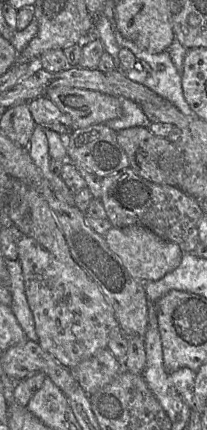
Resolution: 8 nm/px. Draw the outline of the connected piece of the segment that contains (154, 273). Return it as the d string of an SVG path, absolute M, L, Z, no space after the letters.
M140 225L121 228L113 226L104 238L109 248L121 259L128 273L144 284L159 280L175 270L180 265L184 254L176 243L162 239L150 229Z

